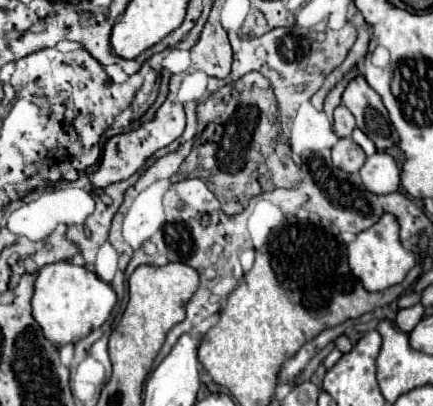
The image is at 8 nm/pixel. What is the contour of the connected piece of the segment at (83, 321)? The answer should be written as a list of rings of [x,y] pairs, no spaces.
[[[56,262],[44,266],[36,276],[36,290],[32,296],[32,316],[40,326],[44,338],[56,348],[64,344],[76,344],[86,338],[92,330],[100,328],[116,304],[116,294],[110,284],[102,282],[96,274],[84,266],[70,262]]]

